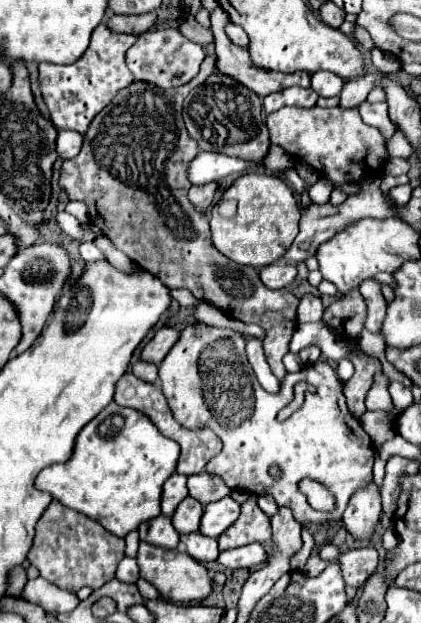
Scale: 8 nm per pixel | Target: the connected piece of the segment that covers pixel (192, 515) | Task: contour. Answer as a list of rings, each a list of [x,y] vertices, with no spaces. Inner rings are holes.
[[[185,497],[185,501],[179,503],[179,507],[175,509],[173,527],[177,529],[177,533],[199,531],[201,515],[203,515],[203,505],[199,501],[195,501],[193,497]]]

